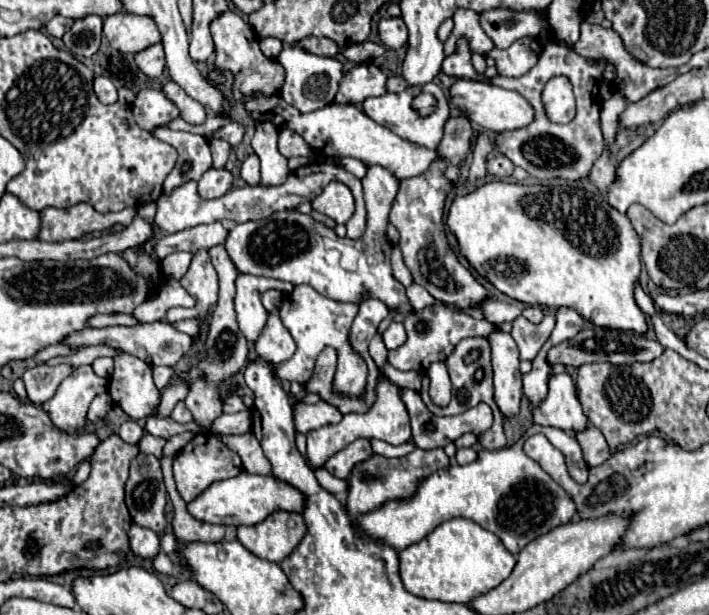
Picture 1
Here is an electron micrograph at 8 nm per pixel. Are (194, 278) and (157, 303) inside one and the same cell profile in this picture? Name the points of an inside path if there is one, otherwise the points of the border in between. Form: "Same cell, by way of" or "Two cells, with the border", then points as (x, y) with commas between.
Two cells, with the border (165, 321), (166, 314), (170, 308), (189, 308), (195, 304), (195, 300), (184, 290), (180, 281)

